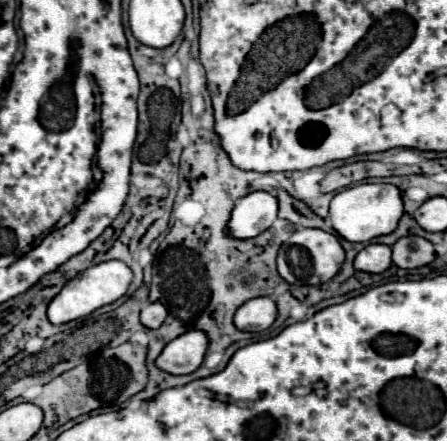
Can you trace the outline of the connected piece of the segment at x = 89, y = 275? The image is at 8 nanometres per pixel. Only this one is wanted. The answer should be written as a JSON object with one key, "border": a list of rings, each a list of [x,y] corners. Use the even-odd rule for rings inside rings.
{"border":[[[108,260],[108,262],[96,264],[96,266],[88,268],[86,272],[80,272],[74,280],[68,280],[64,284],[62,292],[48,306],[48,320],[52,324],[66,324],[76,318],[88,316],[94,310],[98,310],[106,304],[112,304],[120,296],[124,296],[130,282],[132,282],[132,270],[122,260]]]}

